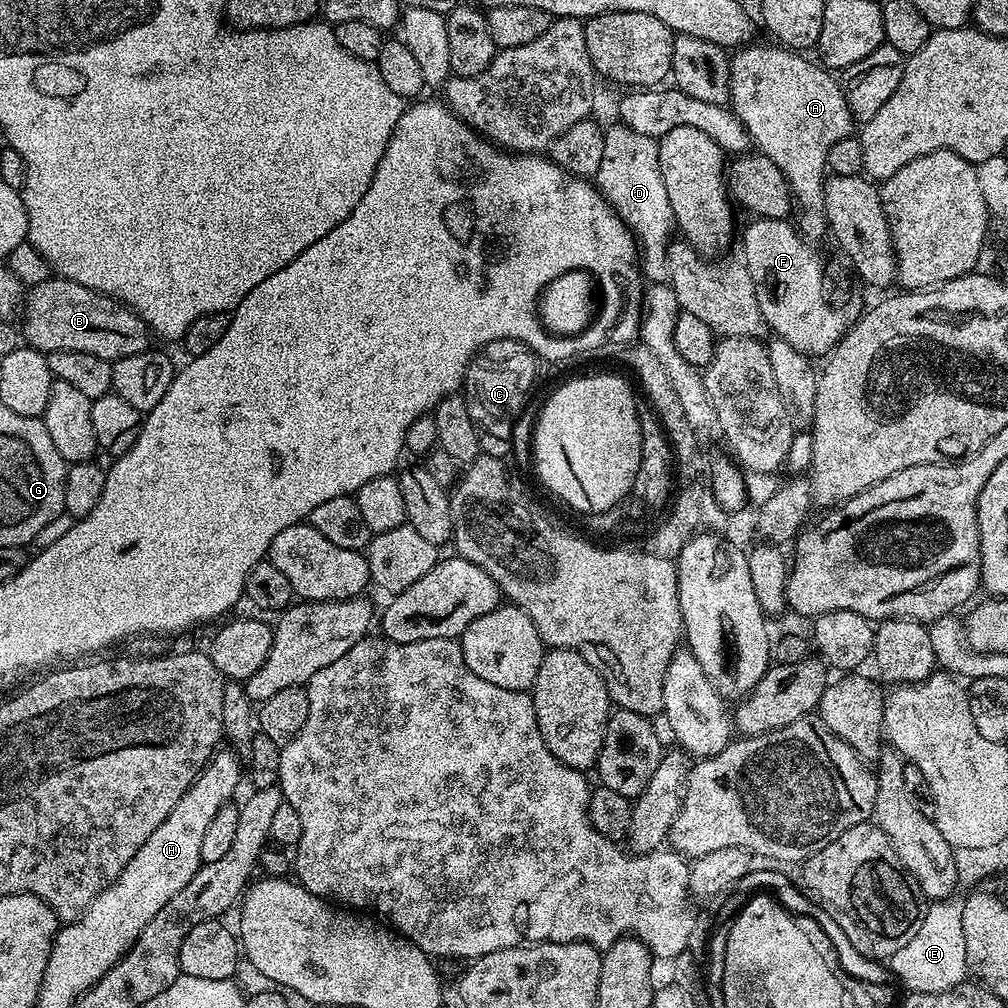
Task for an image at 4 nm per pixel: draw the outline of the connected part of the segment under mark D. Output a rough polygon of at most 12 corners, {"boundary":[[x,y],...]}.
{"boundary":[[604,131],[594,182],[633,232],[643,277],[668,281],[675,220],[659,143]]}

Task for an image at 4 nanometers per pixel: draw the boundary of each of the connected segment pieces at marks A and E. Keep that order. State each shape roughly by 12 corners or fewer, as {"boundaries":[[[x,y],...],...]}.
{"boundaries":[[[775,43],[731,53],[732,112],[829,235],[826,154],[853,135],[841,81]],[[929,903],[890,958],[908,992],[938,994],[969,975],[963,903]]]}

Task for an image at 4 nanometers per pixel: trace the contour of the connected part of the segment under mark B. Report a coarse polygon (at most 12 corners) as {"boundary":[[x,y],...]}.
{"boundary":[[53,275],[27,289],[23,343],[115,362],[150,348],[137,312]]}

